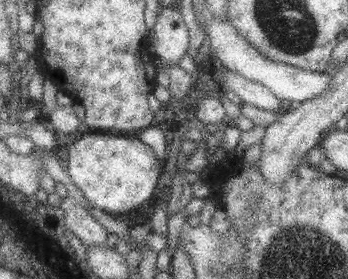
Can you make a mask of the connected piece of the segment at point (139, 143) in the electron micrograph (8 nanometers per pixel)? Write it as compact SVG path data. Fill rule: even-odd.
M85 133L70 144L67 173L94 208L128 213L149 200L159 184L162 160L139 138Z

